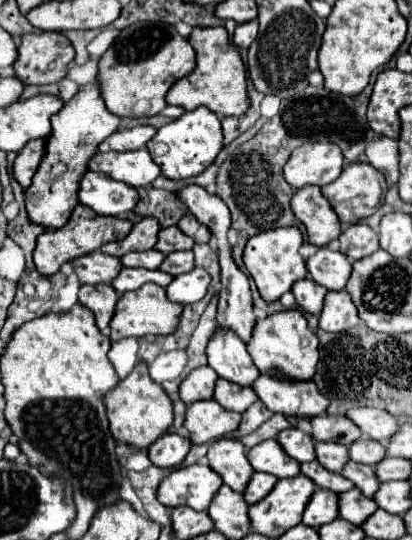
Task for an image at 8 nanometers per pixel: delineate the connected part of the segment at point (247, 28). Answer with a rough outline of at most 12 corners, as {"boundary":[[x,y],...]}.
{"boundary":[[258,20],[238,24],[234,44],[248,48],[258,34]]}

